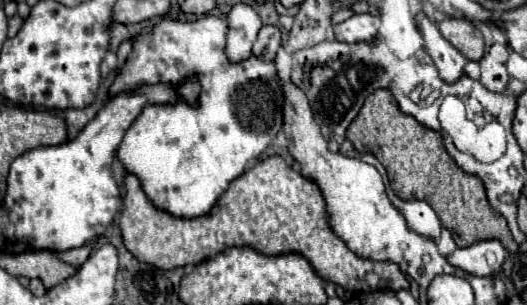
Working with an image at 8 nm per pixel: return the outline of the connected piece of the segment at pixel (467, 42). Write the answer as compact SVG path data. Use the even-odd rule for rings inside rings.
M445 18L443 22L439 22L439 30L443 38L447 38L467 60L483 58L483 36L475 28L475 24L467 24L467 20L459 18Z

